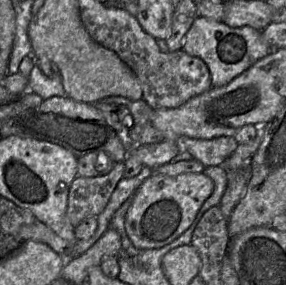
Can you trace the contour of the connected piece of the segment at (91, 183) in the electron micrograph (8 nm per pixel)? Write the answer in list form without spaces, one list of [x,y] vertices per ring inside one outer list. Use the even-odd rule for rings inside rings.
[[[118,162],[106,175],[77,176],[69,187],[67,217],[74,228],[88,217],[103,212],[118,182],[123,178],[125,164]]]

